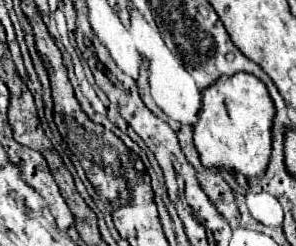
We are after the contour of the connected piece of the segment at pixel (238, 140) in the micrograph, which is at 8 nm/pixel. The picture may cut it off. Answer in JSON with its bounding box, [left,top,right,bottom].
[194,72,276,178]

